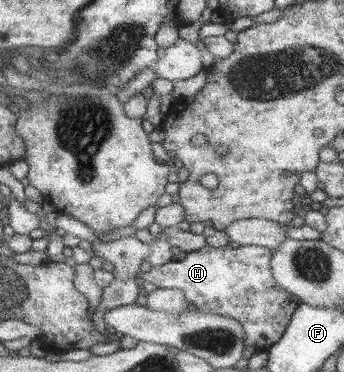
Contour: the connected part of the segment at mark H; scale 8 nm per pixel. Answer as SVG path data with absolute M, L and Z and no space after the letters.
M206 245L202 249L173 259L166 265L151 267L149 271L141 274L141 281L153 283L157 288L182 290L192 308L200 312L234 318L244 328L246 347L268 351L282 339L294 313L303 304L297 295L282 287L273 276L274 254L275 250L257 245L240 246L236 249L228 245L220 248Z

